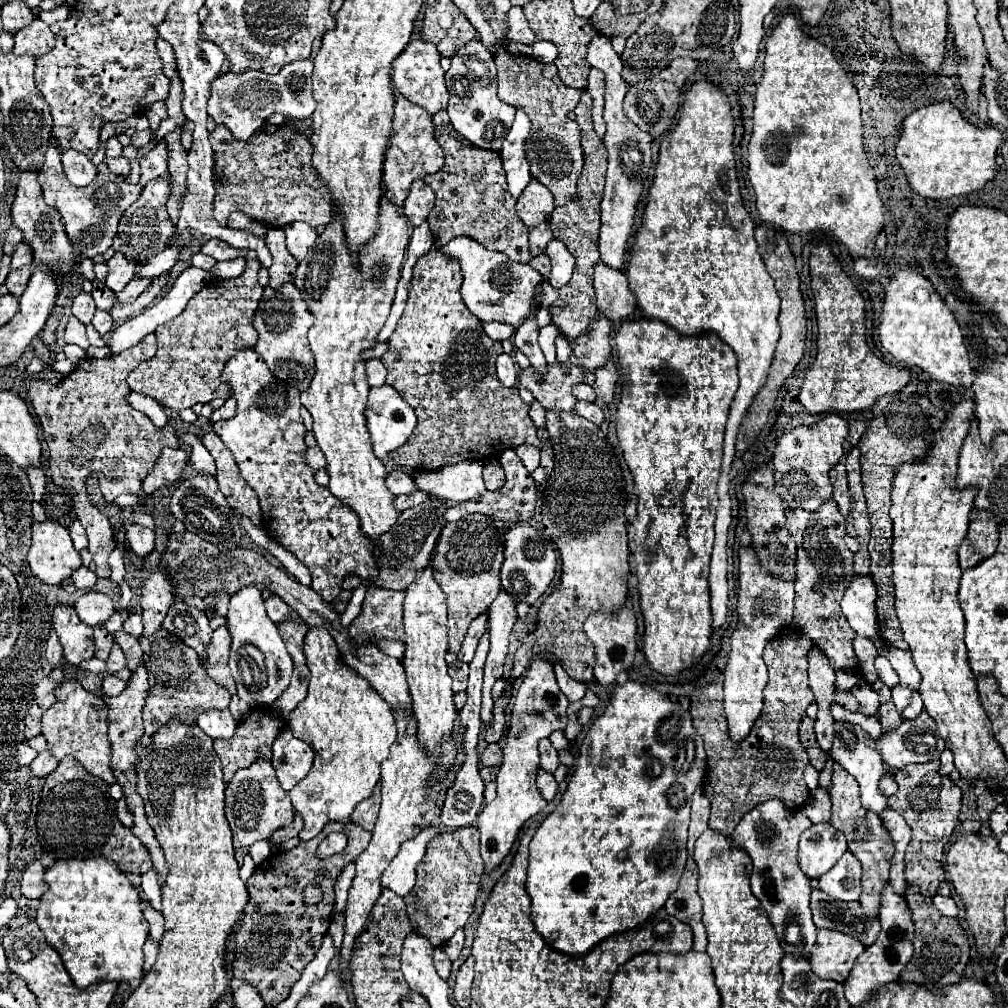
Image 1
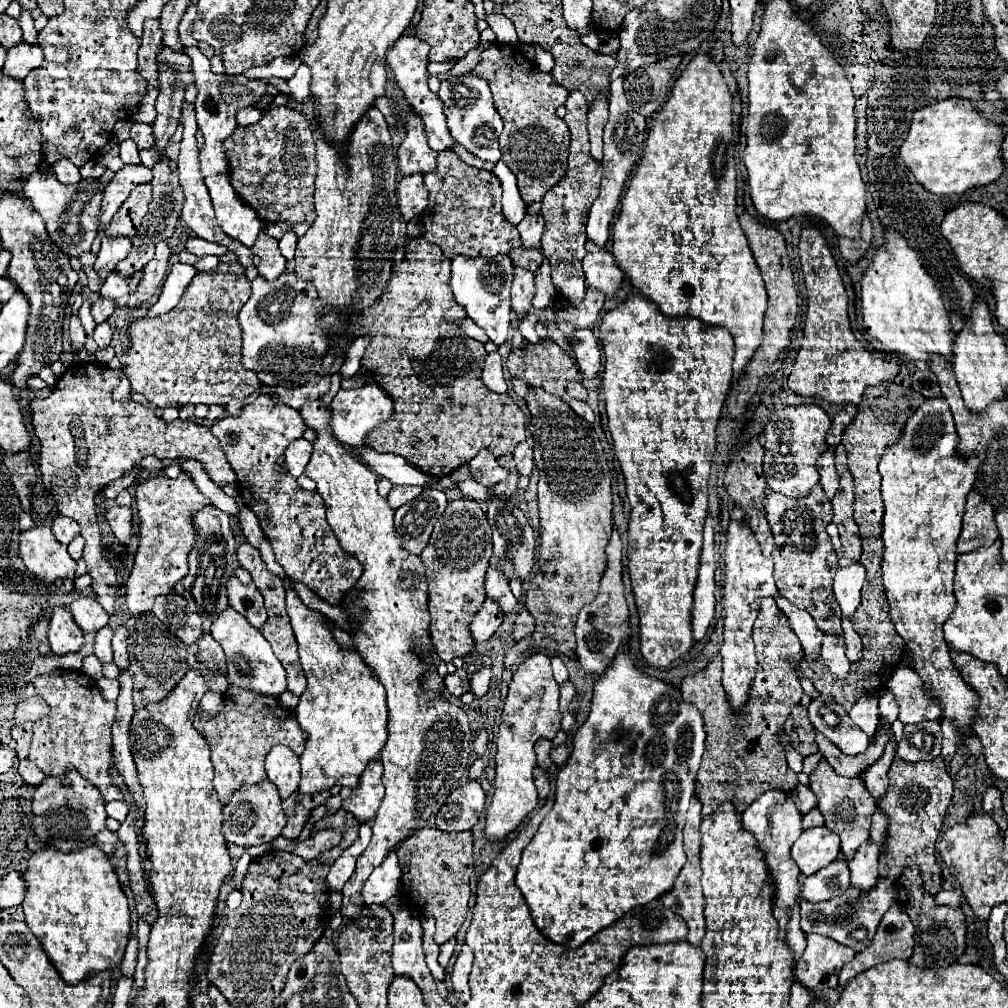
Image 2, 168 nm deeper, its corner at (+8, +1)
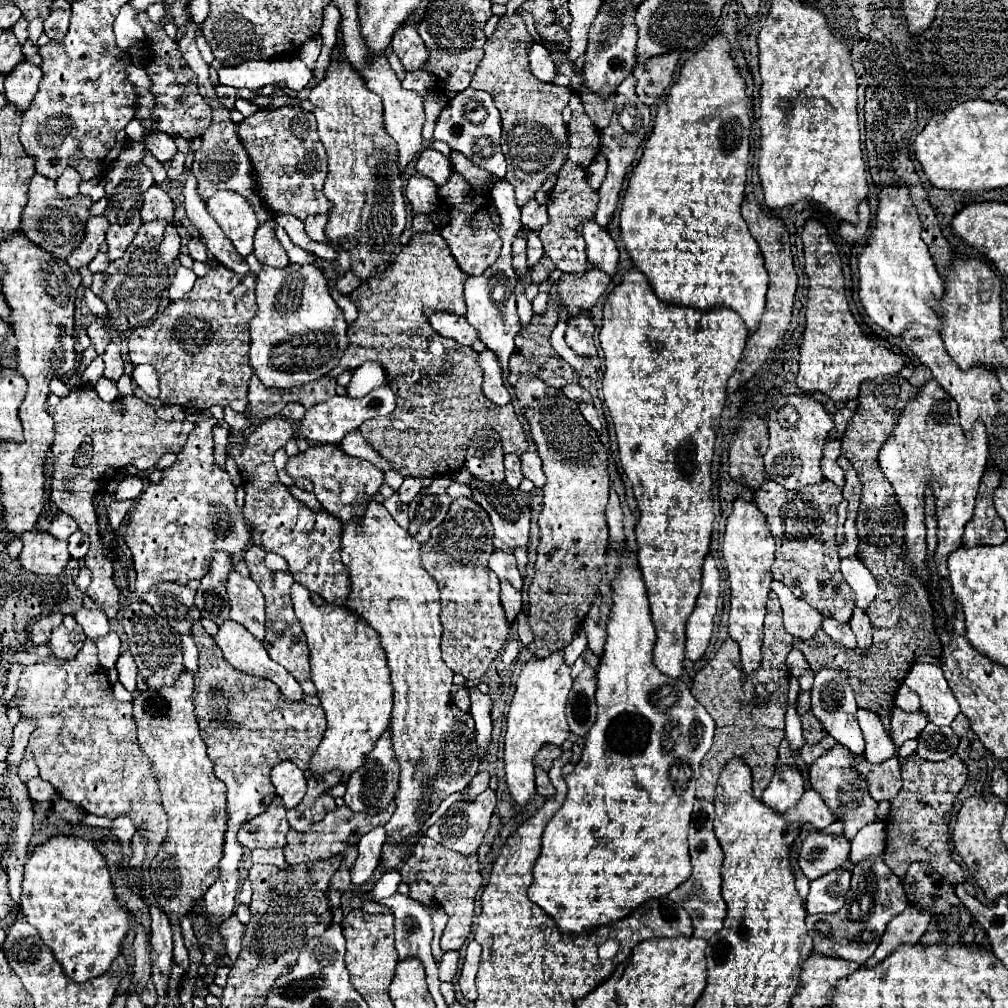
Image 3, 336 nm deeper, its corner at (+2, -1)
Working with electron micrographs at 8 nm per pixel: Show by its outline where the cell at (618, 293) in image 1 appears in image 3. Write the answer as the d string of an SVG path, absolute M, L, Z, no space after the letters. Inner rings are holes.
M587 220L581 230L585 242L587 242L587 260L605 270L607 274L615 272L617 262L619 262L619 252L615 246L615 240L609 236L607 228L599 228L595 220Z

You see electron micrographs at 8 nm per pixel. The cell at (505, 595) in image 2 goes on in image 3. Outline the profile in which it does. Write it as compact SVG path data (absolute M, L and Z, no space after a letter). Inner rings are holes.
M501 548L501 550L495 550L489 558L489 568L499 576L499 580L507 580L511 582L517 590L523 588L523 578L519 574L519 568L517 568L517 562L515 562L515 556L509 548Z

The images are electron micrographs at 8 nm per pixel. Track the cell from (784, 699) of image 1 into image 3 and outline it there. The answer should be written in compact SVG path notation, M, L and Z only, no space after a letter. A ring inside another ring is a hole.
M777 596L767 601L767 614L764 620L763 656L759 670L743 674L739 668L739 656L731 650L733 640L727 638L719 652L695 674L691 694L699 704L707 708L715 720L715 740L701 764L701 776L697 780L695 796L713 802L713 792L717 776L731 758L743 758L753 772L753 794L755 798L767 788L775 772L775 756L781 740L785 738L785 710L789 692L789 670L785 666L787 654L793 650L793 636L785 632L781 606Z

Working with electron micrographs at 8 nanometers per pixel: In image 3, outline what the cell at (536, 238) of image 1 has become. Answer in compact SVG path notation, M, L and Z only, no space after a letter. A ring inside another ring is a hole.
M529 200L525 206L521 206L521 224L531 230L539 230L543 224L547 224L547 208L543 204L537 204L535 200Z

